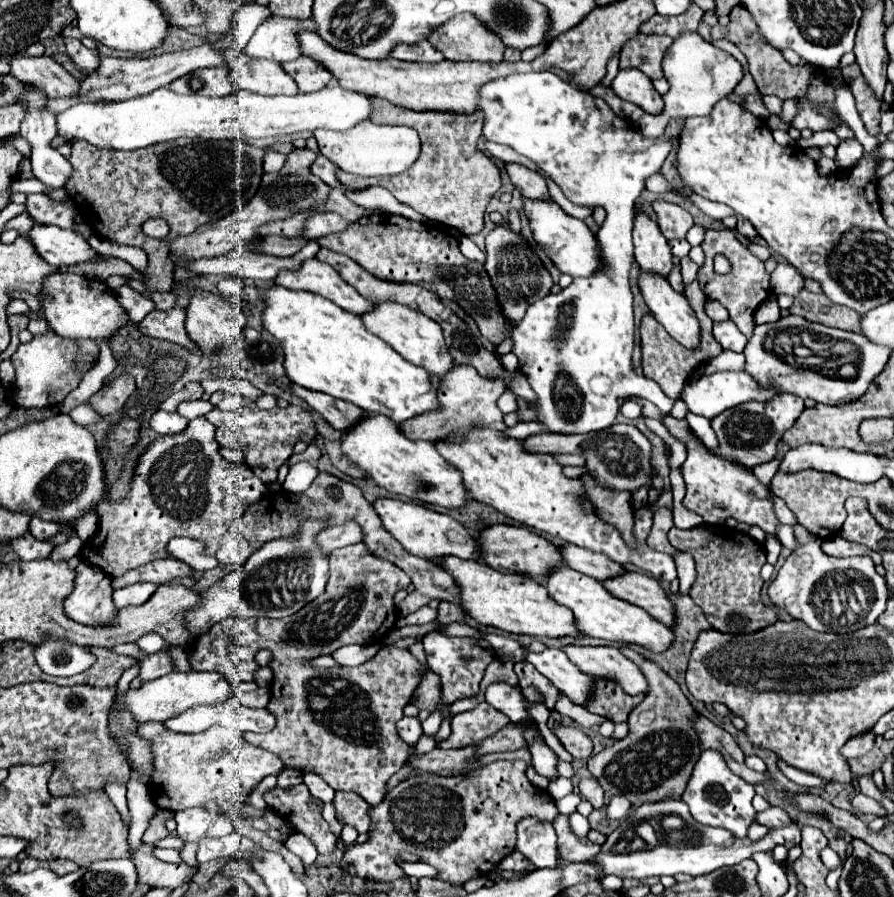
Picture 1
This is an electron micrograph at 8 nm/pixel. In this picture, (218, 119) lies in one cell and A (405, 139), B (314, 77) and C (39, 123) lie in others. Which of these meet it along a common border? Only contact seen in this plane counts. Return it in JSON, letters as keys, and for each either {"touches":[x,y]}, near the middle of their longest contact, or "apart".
{"A":{"touches":[342,130]},"B":{"touches":[317,90]},"C":{"touches":[55,125]}}

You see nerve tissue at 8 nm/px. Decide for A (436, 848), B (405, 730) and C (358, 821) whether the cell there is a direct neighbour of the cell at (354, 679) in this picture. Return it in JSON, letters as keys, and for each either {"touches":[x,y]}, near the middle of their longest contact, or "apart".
{"A":{"touches":[379,802]},"B":{"touches":[400,735]},"C":{"touches":[356,794]}}

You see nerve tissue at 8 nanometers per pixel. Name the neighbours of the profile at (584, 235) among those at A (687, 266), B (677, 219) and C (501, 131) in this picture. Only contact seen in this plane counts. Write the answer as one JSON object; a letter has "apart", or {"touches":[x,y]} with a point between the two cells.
{"A":"apart","B":"apart","C":{"touches":[598,260]}}

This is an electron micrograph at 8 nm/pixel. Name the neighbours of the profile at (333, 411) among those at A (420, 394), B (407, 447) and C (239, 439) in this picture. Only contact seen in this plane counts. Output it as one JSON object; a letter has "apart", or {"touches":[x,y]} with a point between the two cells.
{"A":{"touches":[329,394]},"B":{"touches":[354,423]},"C":{"touches":[307,408]}}

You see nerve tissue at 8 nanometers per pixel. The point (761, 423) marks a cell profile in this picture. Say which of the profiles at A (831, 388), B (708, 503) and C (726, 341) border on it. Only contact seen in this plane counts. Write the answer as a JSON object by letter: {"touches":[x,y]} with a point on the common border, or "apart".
{"A":{"touches":[791,392]},"B":{"touches":[721,456]},"C":"apart"}

